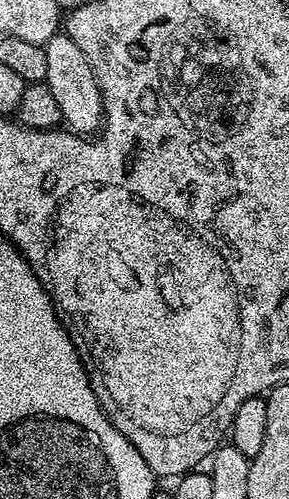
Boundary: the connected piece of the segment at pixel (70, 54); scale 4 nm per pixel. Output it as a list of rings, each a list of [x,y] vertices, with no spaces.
[[[65,34],[54,35],[44,47],[47,54],[47,76],[44,82],[56,97],[65,127],[84,137],[97,133],[104,124],[102,87],[84,50],[80,50],[80,46],[76,46],[76,42],[72,42],[72,38]]]

